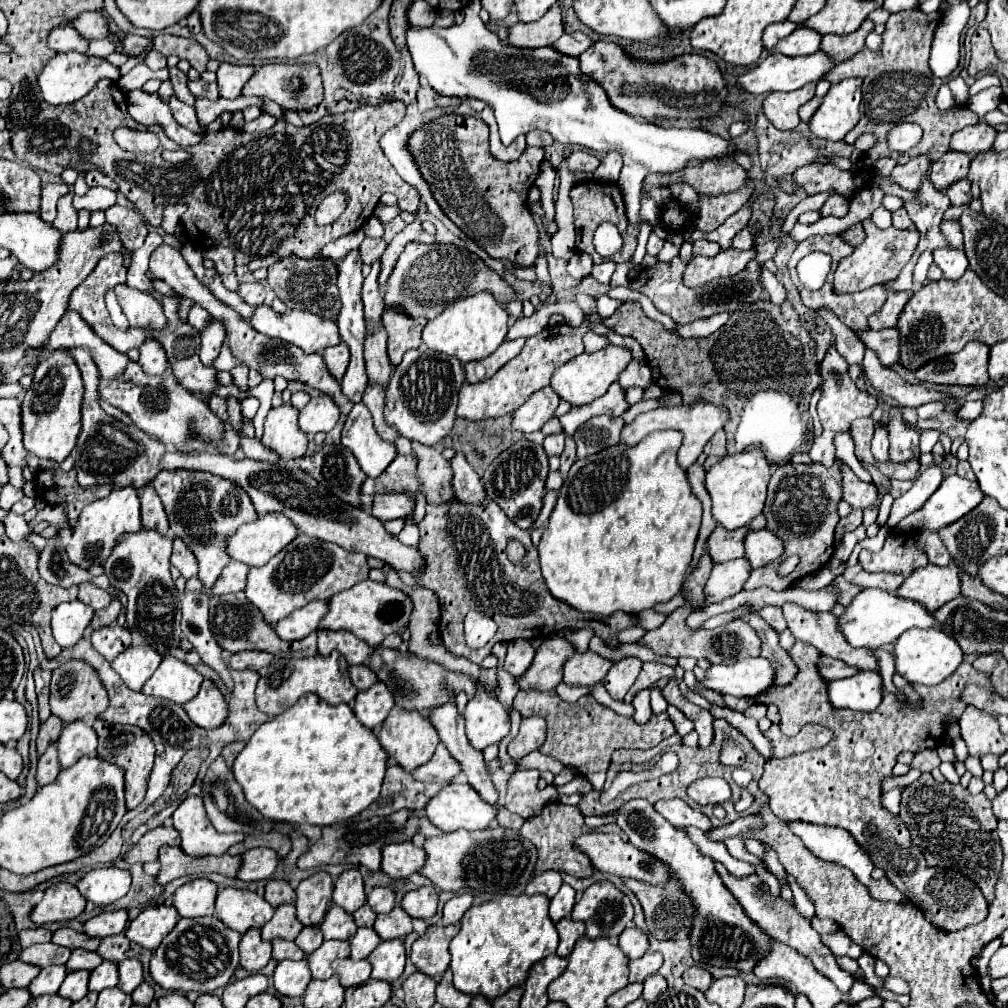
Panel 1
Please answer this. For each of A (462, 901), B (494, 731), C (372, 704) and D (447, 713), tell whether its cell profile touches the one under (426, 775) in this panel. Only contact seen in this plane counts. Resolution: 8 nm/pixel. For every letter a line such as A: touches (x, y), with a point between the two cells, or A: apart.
A: apart
B: apart
C: apart
D: touches (452, 756)

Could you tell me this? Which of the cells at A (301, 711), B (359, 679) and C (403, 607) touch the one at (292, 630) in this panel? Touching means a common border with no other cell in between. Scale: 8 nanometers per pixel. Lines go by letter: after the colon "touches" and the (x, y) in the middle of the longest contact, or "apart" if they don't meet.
A: apart
B: apart
C: touches (323, 615)

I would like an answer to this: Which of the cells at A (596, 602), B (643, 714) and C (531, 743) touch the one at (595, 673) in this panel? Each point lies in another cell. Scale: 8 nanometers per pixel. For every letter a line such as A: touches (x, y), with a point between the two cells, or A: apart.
A: apart
B: apart
C: apart

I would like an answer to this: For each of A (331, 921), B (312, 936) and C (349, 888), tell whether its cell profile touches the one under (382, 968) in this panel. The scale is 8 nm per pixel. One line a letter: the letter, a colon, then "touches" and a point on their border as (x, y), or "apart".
A: apart
B: apart
C: apart

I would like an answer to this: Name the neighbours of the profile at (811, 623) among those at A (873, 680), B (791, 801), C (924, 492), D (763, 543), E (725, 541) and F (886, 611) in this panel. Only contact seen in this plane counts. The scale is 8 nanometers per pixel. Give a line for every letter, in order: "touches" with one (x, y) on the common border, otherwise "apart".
A: touches (868, 671)
B: touches (810, 645)
C: apart
D: apart
E: apart
F: touches (846, 638)

